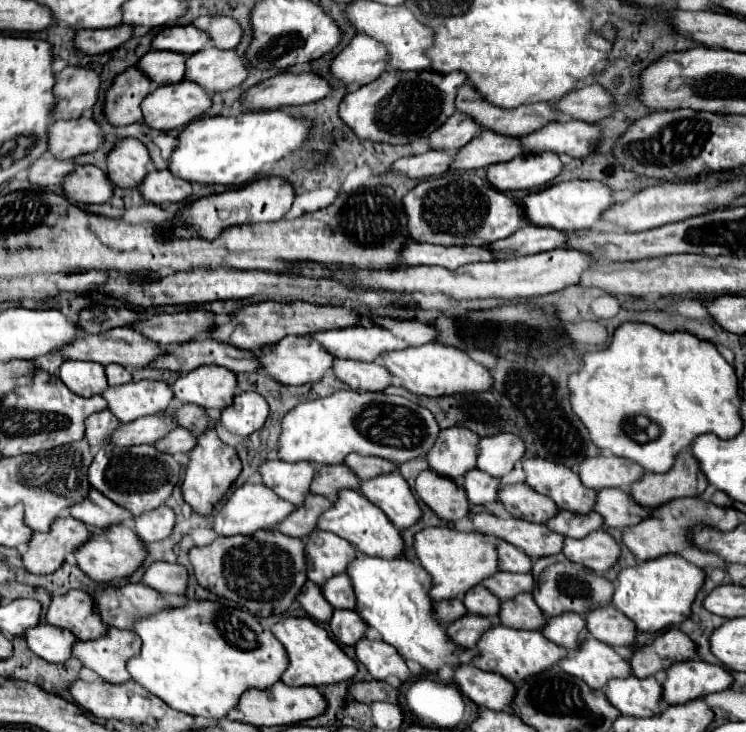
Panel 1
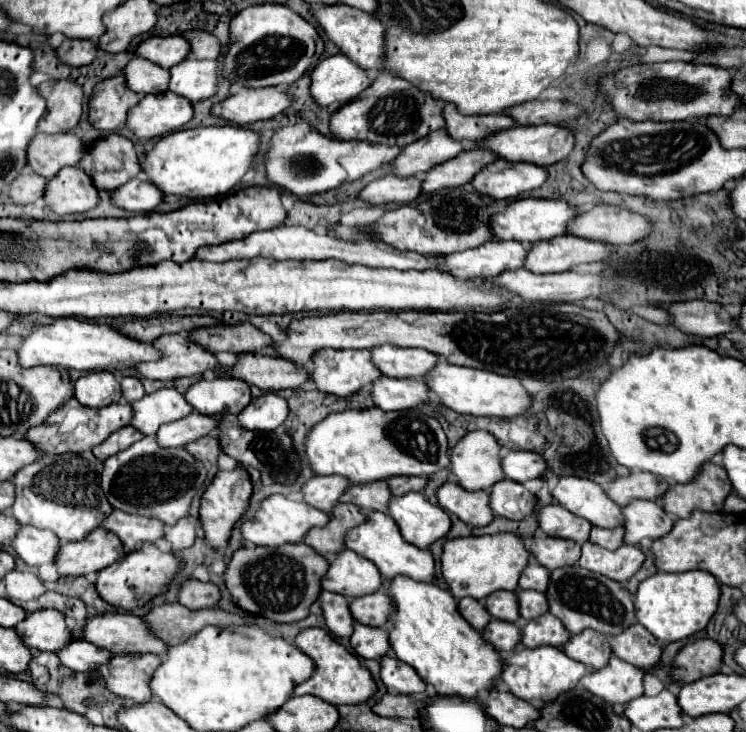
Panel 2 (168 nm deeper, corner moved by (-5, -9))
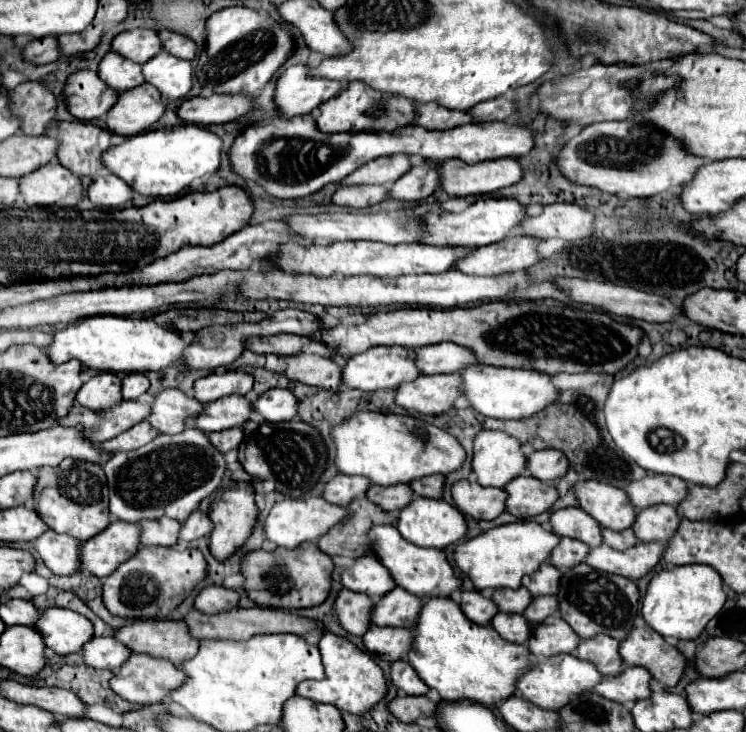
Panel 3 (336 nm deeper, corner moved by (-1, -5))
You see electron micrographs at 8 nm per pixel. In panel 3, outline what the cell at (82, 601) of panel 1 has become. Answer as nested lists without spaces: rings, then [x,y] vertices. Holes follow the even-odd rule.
[[[137,620],[117,630],[117,640],[133,652],[165,658],[177,666],[193,658],[199,648],[199,640],[189,636],[189,628],[181,620]]]

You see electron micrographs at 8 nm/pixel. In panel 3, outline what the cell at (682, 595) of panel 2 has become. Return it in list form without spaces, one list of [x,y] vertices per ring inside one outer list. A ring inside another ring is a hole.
[[[689,564],[661,570],[659,574],[655,574],[653,580],[649,582],[641,612],[645,622],[651,628],[655,628],[661,636],[693,640],[703,632],[707,622],[723,608],[725,600],[727,596],[719,572],[705,564]]]

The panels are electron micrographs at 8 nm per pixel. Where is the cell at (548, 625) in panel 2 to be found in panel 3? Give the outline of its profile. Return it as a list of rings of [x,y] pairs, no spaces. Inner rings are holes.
[[[555,614],[535,626],[527,648],[537,658],[549,658],[555,654],[575,654],[579,642],[581,638],[573,632],[573,628],[559,614]]]

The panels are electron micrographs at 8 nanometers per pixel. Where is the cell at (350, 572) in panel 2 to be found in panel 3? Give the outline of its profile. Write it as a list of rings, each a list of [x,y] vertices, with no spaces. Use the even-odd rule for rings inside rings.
[[[363,556],[355,560],[353,568],[347,568],[343,572],[341,582],[345,588],[353,592],[363,592],[371,598],[385,596],[385,592],[391,592],[397,586],[393,584],[389,570],[375,556]]]

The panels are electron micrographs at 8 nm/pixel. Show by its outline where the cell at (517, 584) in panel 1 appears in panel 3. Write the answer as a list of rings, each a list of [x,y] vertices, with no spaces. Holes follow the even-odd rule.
[[[539,596],[539,598],[533,598],[531,606],[523,614],[535,626],[535,624],[541,624],[547,616],[555,614],[557,610],[559,608],[557,608],[557,598],[555,596]]]

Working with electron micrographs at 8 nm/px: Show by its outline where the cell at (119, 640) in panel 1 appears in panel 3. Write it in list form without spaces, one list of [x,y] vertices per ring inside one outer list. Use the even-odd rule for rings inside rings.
[[[133,654],[111,678],[111,688],[129,702],[157,704],[183,682],[185,672],[169,660]]]

